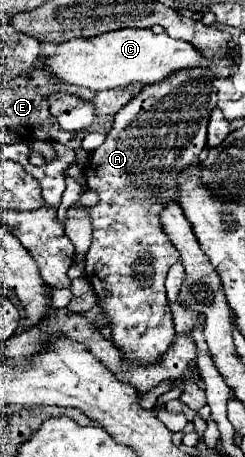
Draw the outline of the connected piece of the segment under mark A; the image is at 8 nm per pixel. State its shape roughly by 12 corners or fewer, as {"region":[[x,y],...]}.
{"region":[[204,65],[118,111],[86,163],[86,279],[128,359],[176,337],[158,213],[206,147]]}

